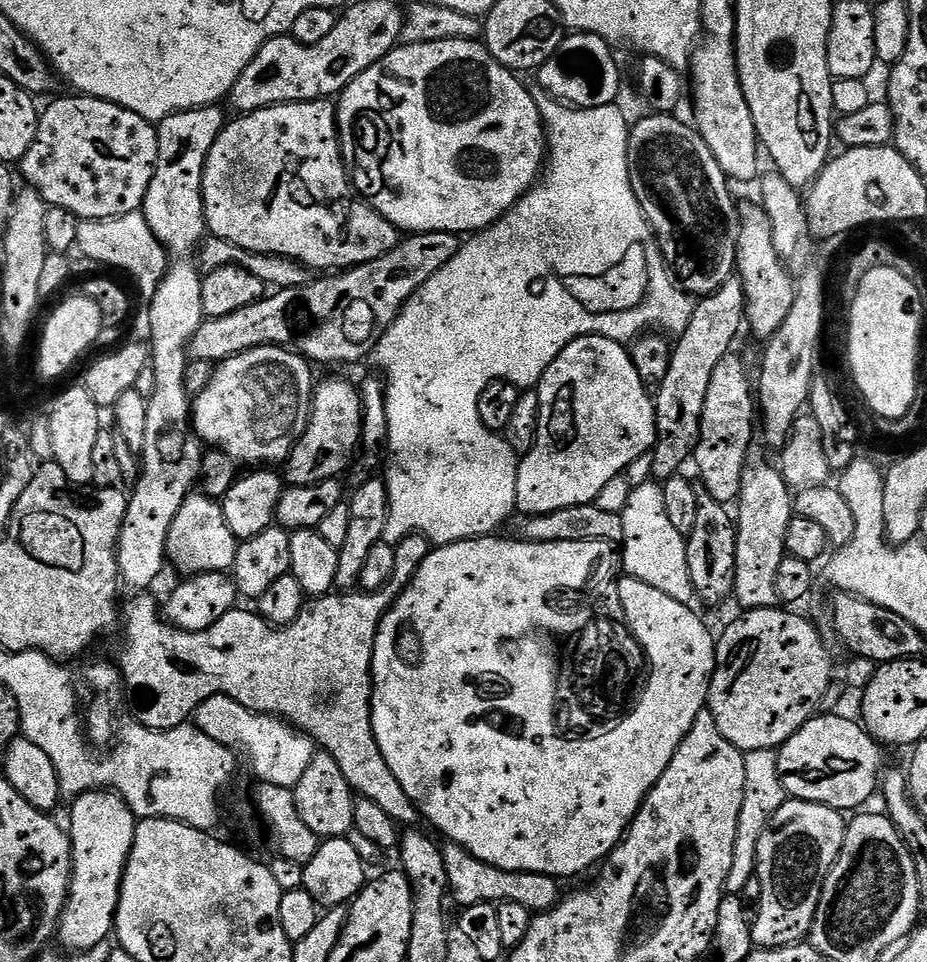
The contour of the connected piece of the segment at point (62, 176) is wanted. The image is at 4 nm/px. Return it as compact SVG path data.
M79 94L67 95L40 112L38 134L30 150L26 150L26 154L18 162L22 180L24 175L23 183L33 188L45 204L70 210L70 214L81 221L109 220L141 211L158 162L157 125L109 100Z

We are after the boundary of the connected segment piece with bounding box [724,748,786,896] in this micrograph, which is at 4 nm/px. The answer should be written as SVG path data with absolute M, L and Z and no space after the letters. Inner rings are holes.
M773 749L744 753L744 765L746 766L746 790L742 798L742 814L738 814L738 834L734 838L734 862L724 883L725 893L729 896L740 896L748 879L756 875L758 842L772 816L778 814L786 799L785 790L780 785L778 758Z

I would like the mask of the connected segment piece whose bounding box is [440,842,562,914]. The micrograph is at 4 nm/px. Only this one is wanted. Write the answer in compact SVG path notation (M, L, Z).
M445 843L441 847L440 853L446 862L446 878L451 899L453 901L456 899L460 903L461 909L479 904L499 905L505 900L509 900L518 902L518 906L526 906L534 914L539 914L547 912L561 899L562 891L560 892L559 886L556 885L559 883L551 876L530 874L529 872L511 872L502 870L498 866L490 866L486 862L474 858L474 854L470 854L470 850L466 850L461 844Z

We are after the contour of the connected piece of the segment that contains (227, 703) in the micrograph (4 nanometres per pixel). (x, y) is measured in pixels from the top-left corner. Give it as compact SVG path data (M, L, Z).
M229 696L206 698L206 702L198 706L194 723L202 734L214 738L214 742L240 754L245 752L256 771L257 781L265 784L294 789L318 751L316 741L299 732L288 721L279 716L268 716L265 712L246 710L246 706L234 702L234 698Z

